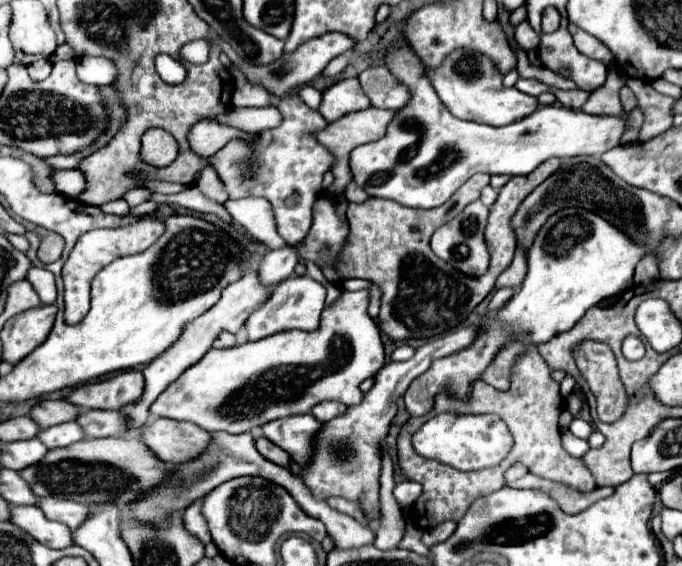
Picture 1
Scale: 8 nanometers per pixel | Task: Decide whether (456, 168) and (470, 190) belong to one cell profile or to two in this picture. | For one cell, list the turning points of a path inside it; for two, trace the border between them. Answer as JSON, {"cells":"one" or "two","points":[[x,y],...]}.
{"cells":"two","points":[[383,198],[393,200],[402,206],[410,208],[432,209],[445,204],[454,195],[454,192],[474,174],[486,173],[491,175]]}

